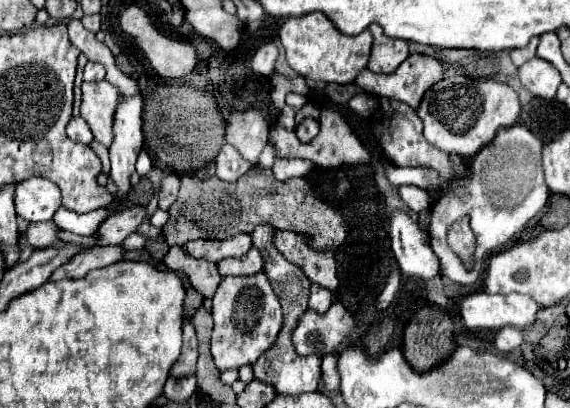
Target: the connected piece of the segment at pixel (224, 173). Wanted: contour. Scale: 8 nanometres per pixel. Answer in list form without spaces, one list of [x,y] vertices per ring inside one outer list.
[[[224,145],[216,157],[216,175],[228,183],[234,183],[236,179],[240,179],[246,171],[250,169],[250,163],[246,163],[246,159],[232,147],[232,145]]]

